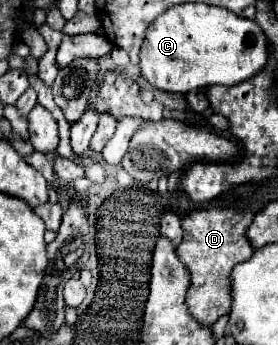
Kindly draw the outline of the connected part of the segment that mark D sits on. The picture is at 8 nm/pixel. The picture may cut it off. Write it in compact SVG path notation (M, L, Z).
M209 209L191 211L183 217L183 241L177 247L179 261L187 267L191 285L187 293L187 309L193 319L203 327L213 327L215 321L229 313L229 273L237 263L247 261L255 251L245 237L245 231L253 217L237 217L233 209Z

